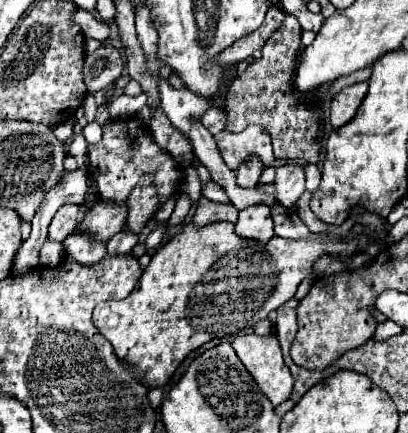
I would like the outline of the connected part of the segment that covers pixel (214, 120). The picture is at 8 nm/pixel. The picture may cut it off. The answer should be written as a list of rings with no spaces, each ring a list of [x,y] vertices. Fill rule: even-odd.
[[[210,107],[202,117],[200,117],[200,123],[208,129],[212,135],[216,135],[226,127],[226,113],[216,109],[216,107]]]

